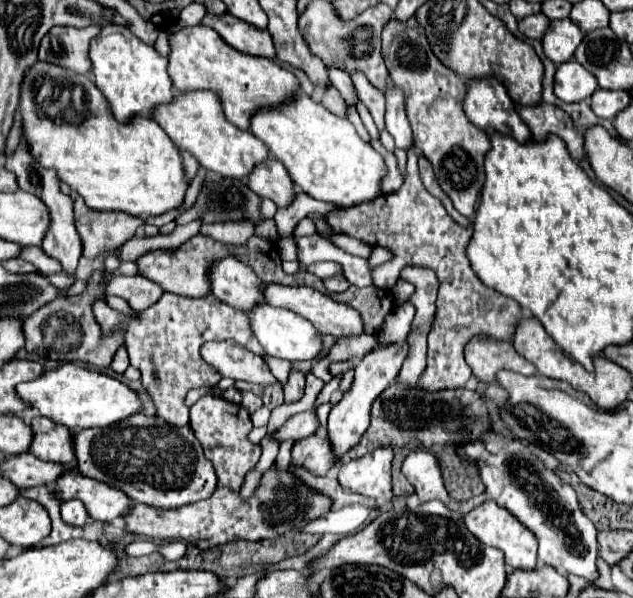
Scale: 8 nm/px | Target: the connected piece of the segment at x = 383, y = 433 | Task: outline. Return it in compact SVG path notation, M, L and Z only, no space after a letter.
M393 383L375 399L371 409L371 425L363 433L361 443L351 453L355 459L359 459L371 449L391 445L395 451L393 493L397 497L409 497L413 495L413 487L401 473L403 459L407 457L409 451L417 451L417 449L429 451L439 457L439 465L441 465L449 495L461 501L461 499L481 495L483 481L479 477L479 467L475 465L475 461L461 459L457 455L457 447L477 441L487 431L493 431L489 421L489 409L477 391L459 387L459 389L443 389L437 393L427 393L425 389L419 389L419 385L411 389L403 389L403 385Z

